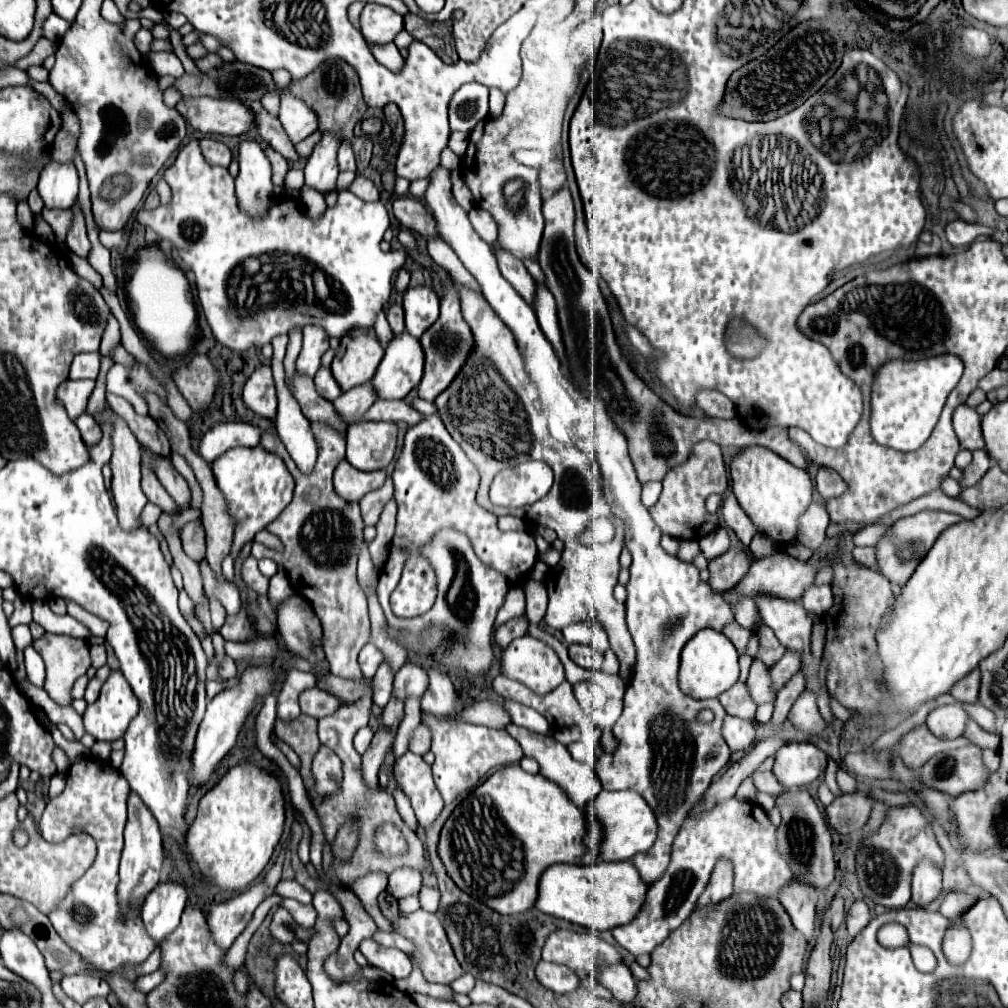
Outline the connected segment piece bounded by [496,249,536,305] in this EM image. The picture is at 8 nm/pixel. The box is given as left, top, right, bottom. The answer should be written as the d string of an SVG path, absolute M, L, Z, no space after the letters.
M502 249L496 251L496 259L498 259L498 267L500 267L500 273L504 275L504 279L518 291L518 295L528 305L532 305L534 297L536 297L536 281L526 271L524 263L518 261L516 257L512 257L508 251L502 251Z

